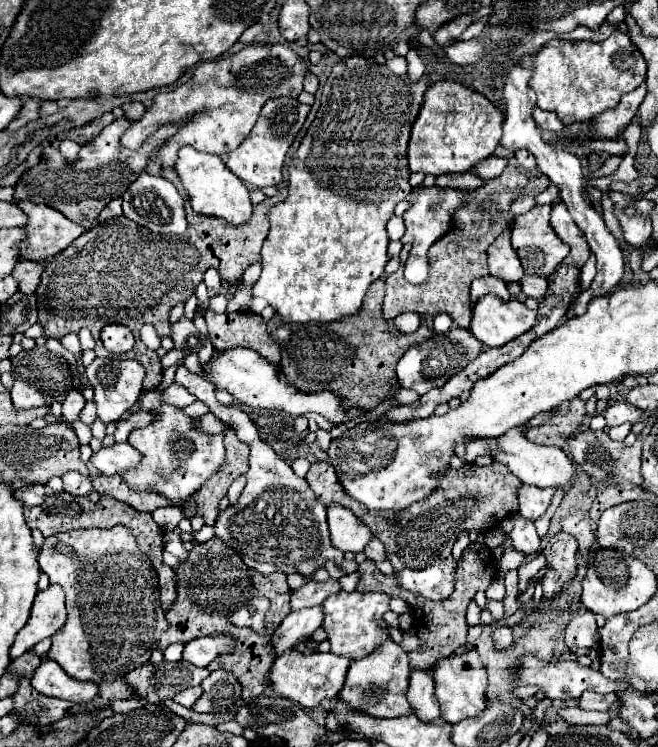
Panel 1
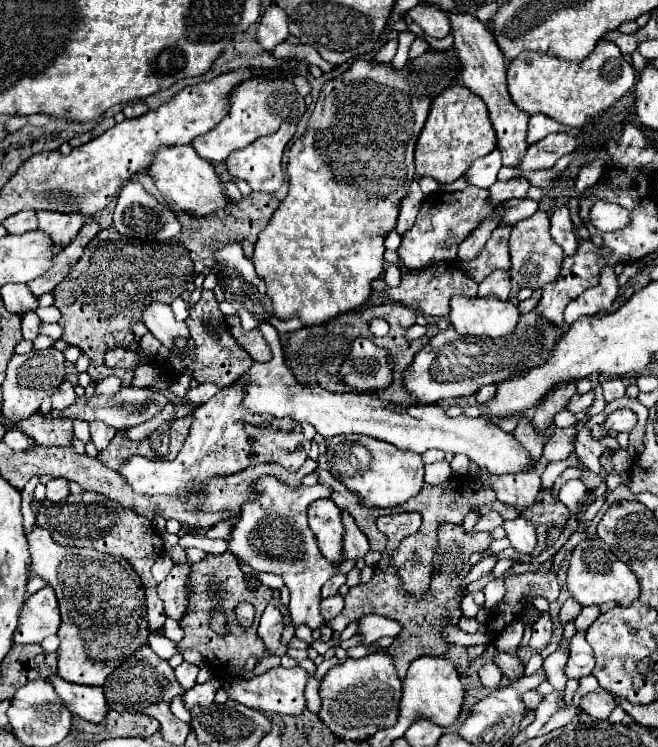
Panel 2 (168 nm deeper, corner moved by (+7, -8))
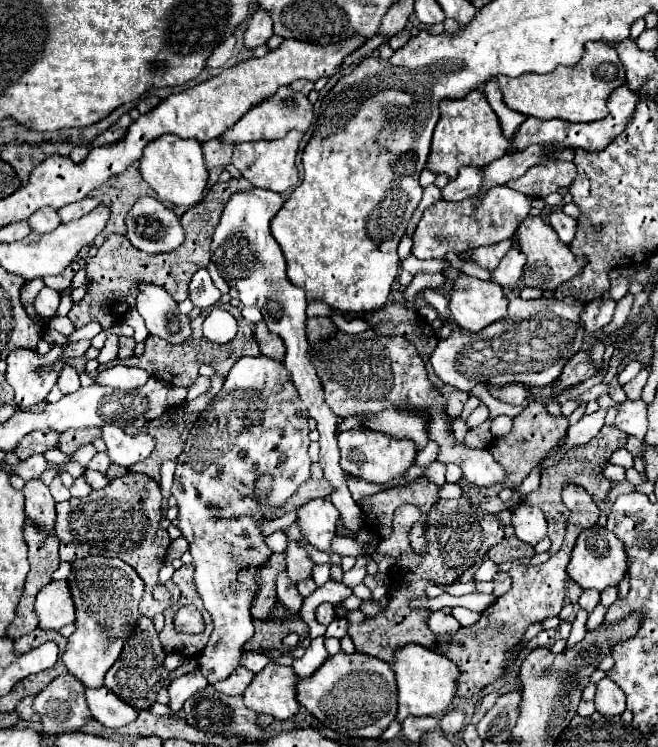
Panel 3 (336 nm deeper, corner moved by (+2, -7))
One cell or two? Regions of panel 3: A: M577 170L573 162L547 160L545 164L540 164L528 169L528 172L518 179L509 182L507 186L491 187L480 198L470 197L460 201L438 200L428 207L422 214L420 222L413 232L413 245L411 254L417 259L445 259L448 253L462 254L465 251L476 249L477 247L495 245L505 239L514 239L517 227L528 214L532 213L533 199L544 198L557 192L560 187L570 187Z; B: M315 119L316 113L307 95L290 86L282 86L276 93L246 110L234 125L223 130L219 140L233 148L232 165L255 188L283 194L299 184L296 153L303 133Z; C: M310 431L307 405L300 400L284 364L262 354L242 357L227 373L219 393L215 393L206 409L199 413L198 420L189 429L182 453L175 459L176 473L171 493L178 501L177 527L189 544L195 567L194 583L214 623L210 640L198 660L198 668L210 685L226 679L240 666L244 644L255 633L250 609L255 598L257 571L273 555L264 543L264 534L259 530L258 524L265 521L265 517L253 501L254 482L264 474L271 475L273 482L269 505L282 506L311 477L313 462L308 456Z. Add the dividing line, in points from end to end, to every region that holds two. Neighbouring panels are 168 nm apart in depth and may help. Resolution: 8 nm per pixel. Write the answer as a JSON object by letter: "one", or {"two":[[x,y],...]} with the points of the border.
{"A":{"two":[[506,186],[520,192],[533,198]]},"B":{"two":[[302,134],[298,130],[293,129],[280,138],[246,141],[235,144],[232,147]]},"C":"one"}

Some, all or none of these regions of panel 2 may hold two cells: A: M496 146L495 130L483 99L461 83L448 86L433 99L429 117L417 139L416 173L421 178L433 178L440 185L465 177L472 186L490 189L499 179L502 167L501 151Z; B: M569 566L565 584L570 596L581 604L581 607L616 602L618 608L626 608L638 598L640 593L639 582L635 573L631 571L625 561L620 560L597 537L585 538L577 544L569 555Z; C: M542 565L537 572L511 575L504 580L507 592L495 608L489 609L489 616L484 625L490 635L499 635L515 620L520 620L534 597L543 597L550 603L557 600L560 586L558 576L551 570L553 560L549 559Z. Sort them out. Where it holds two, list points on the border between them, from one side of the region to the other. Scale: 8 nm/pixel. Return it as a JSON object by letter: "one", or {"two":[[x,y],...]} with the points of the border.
{"A":{"two":[[496,149],[478,157],[464,172],[464,176]]},"B":"one","C":"one"}

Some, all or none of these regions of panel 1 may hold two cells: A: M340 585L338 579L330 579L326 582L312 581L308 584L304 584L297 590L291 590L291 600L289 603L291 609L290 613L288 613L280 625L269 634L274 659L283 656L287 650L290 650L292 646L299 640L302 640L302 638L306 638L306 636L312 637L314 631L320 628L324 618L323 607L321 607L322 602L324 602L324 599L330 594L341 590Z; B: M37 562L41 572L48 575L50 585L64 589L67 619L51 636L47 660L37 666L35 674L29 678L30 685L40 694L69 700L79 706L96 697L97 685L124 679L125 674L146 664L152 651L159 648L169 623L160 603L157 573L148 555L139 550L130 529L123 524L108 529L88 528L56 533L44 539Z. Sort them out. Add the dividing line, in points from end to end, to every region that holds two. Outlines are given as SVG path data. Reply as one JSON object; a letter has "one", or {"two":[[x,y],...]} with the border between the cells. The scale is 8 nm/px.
{"A":{"two":[[320,607],[303,607],[291,611]]},"B":{"two":[[47,659],[52,659],[70,677],[79,681],[93,681],[97,684]]}}

